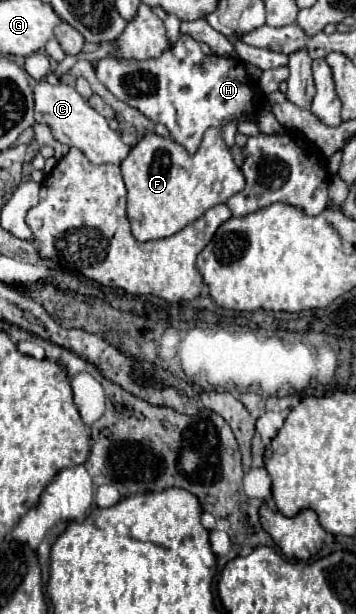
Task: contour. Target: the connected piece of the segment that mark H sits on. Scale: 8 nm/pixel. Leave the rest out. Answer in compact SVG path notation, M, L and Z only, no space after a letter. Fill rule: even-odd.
M181 36L175 46L165 50L157 58L125 60L115 54L101 58L95 64L97 78L123 102L143 112L155 124L165 124L171 138L195 152L203 138L203 132L211 126L221 128L229 118L253 120L261 108L255 100L253 82L245 72L245 64L237 58L207 56L201 52L199 42L191 36Z

